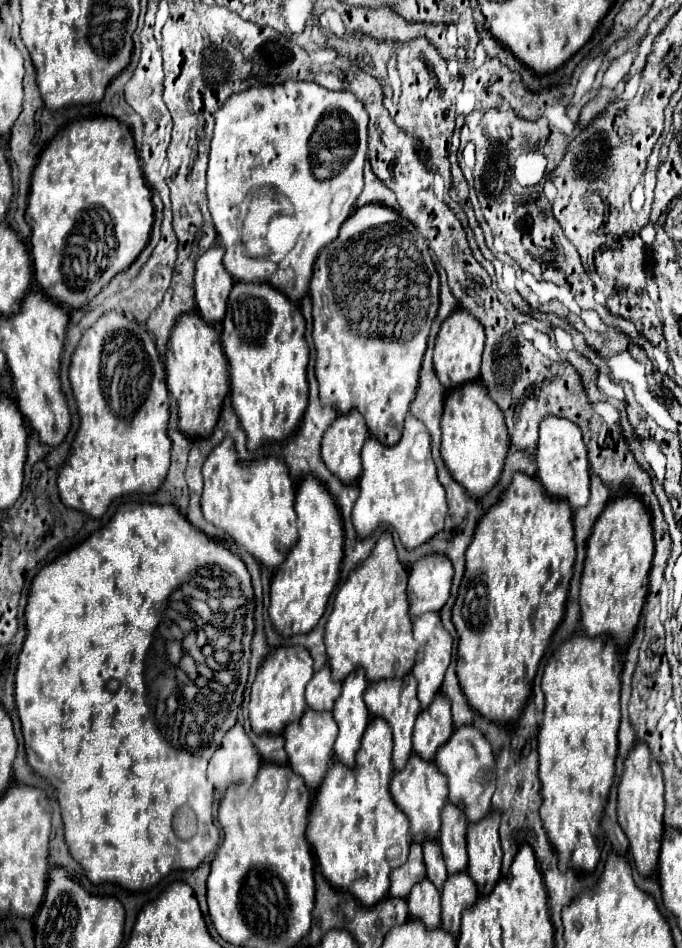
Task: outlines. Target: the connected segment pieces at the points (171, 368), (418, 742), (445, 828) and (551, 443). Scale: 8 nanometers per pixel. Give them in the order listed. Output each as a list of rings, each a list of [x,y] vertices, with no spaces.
[[[188,312],[178,318],[172,328],[166,352],[166,384],[178,400],[180,430],[188,436],[206,436],[212,432],[224,396],[228,394],[228,360],[224,356],[220,334],[200,320],[198,312]]]
[[[436,694],[432,704],[420,712],[414,728],[414,752],[424,760],[434,760],[438,746],[442,746],[454,730],[452,706],[448,698]]]
[[[446,802],[442,810],[442,826],[438,834],[438,844],[442,848],[442,856],[446,862],[448,872],[462,872],[466,870],[468,856],[466,856],[466,826],[468,820],[460,808],[452,802]]]
[[[548,416],[540,422],[540,438],[536,446],[536,478],[544,484],[544,490],[552,496],[568,500],[572,508],[580,508],[590,498],[590,478],[588,478],[588,456],[582,442],[580,428],[566,418]]]

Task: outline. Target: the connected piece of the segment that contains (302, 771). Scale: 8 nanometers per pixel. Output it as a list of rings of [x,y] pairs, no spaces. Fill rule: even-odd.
[[[306,710],[304,716],[292,724],[288,724],[288,728],[284,728],[284,750],[288,754],[288,762],[292,766],[292,770],[304,778],[304,782],[308,784],[308,788],[316,790],[332,762],[332,746],[336,740],[338,728],[336,722],[332,718],[330,712],[314,712],[314,710]]]

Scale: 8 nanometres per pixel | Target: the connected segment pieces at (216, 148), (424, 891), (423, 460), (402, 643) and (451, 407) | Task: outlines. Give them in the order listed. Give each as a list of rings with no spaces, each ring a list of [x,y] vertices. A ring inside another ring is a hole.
[[[288,80],[282,84],[252,86],[240,94],[234,94],[216,112],[214,136],[210,146],[208,162],[208,208],[212,214],[214,228],[226,248],[224,266],[238,282],[268,282],[280,288],[292,302],[298,302],[306,292],[312,276],[312,266],[318,252],[338,236],[340,224],[352,214],[354,202],[362,192],[362,168],[366,162],[366,126],[368,114],[362,102],[348,90],[328,90],[316,82]],[[260,188],[276,188],[282,196],[288,196],[296,216],[300,214],[302,230],[298,234],[298,244],[286,254],[292,260],[282,260],[274,264],[270,258],[248,256],[240,240],[240,208]]]
[[[428,878],[412,886],[412,892],[408,894],[406,902],[408,902],[410,918],[422,920],[426,928],[440,926],[440,892]]]
[[[408,416],[396,446],[384,446],[370,436],[362,448],[362,464],[360,496],[352,510],[352,522],[360,538],[366,538],[378,524],[390,524],[406,548],[416,548],[442,530],[448,510],[446,494],[430,456],[430,434],[420,420]]]
[[[384,532],[372,554],[350,572],[346,584],[342,584],[334,596],[334,610],[324,628],[326,654],[334,680],[342,682],[356,666],[366,670],[370,682],[398,678],[412,670],[418,644],[412,638],[406,582],[408,572],[396,556],[392,536]]]
[[[482,380],[456,386],[448,392],[442,416],[442,458],[454,480],[458,480],[470,496],[482,498],[492,490],[502,474],[508,446],[504,416],[488,396]]]

